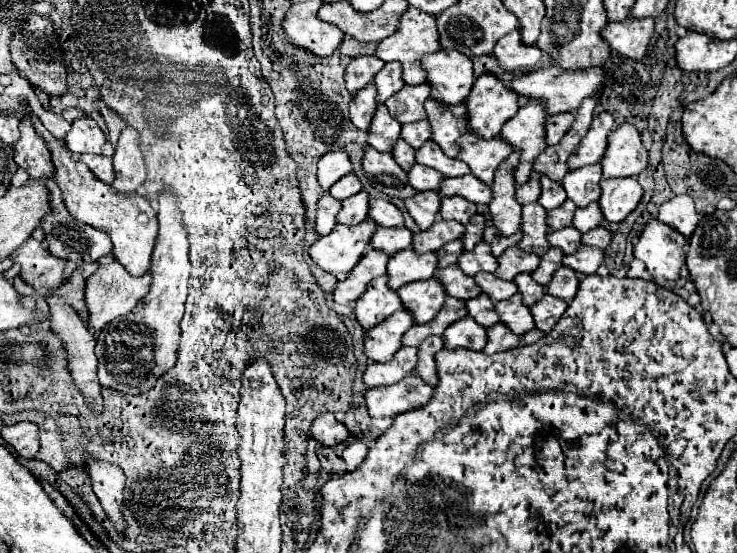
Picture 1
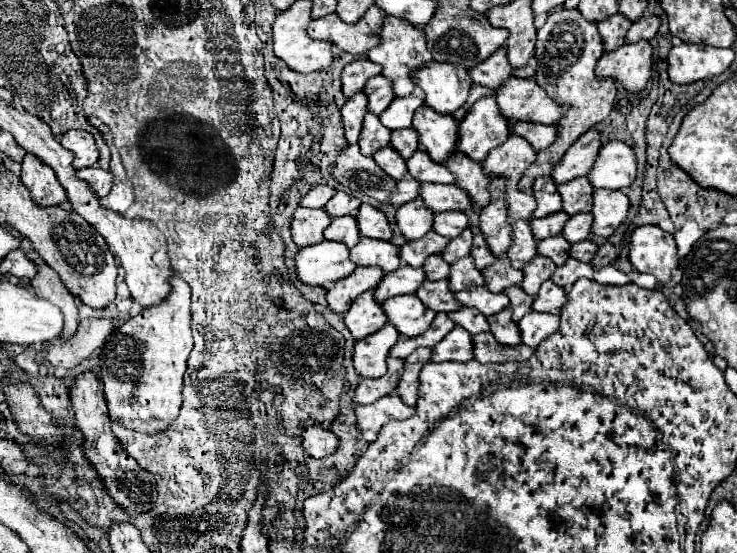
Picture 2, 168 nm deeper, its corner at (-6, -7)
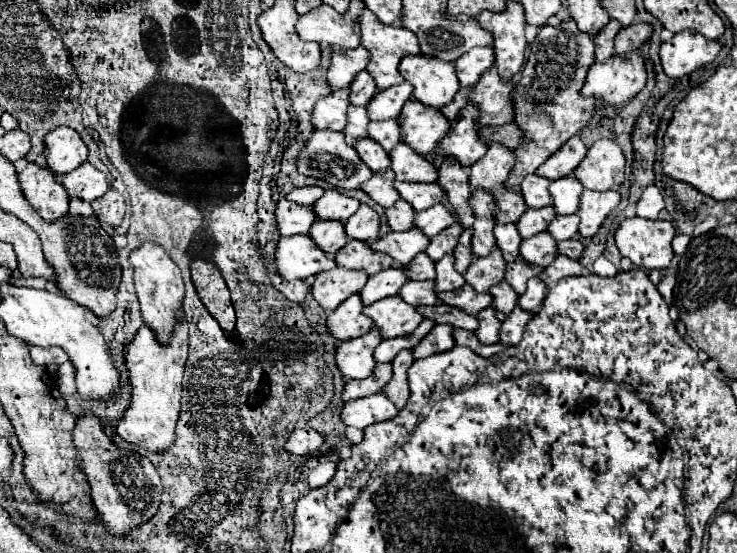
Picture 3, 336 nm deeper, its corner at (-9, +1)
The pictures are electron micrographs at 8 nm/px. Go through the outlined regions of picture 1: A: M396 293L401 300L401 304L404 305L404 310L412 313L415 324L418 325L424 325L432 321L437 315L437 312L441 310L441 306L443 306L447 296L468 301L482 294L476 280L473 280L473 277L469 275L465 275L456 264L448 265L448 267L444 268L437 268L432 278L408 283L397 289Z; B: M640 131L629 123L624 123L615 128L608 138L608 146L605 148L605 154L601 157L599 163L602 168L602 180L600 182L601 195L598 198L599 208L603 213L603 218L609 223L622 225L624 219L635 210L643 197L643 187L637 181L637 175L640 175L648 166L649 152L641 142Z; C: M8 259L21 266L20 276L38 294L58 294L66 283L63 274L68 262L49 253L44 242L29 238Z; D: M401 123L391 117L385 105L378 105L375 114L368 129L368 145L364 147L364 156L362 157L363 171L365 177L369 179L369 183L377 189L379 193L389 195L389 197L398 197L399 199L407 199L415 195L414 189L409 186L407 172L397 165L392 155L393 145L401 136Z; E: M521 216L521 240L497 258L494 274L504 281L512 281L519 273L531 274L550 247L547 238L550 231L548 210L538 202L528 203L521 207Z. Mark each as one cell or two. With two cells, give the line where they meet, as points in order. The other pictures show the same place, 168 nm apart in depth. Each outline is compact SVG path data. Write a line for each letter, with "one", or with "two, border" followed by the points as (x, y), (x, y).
A: two, border (432, 278), (440, 283), (448, 295)
B: two, border (602, 178), (629, 176), (636, 178)
C: one
D: two, border (368, 143), (377, 150), (391, 152)
E: two, border (516, 246), (525, 252), (535, 254), (539, 258)

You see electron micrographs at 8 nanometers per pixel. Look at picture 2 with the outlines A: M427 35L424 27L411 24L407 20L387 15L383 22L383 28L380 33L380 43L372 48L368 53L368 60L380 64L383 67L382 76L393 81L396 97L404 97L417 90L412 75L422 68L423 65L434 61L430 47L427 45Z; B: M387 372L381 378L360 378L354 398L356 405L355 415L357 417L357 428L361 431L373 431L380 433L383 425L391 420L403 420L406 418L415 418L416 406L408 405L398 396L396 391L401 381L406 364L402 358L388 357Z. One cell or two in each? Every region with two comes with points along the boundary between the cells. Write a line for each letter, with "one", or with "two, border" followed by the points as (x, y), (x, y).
A: one
B: two, border (395, 393), (388, 393), (369, 403), (359, 403), (356, 405)

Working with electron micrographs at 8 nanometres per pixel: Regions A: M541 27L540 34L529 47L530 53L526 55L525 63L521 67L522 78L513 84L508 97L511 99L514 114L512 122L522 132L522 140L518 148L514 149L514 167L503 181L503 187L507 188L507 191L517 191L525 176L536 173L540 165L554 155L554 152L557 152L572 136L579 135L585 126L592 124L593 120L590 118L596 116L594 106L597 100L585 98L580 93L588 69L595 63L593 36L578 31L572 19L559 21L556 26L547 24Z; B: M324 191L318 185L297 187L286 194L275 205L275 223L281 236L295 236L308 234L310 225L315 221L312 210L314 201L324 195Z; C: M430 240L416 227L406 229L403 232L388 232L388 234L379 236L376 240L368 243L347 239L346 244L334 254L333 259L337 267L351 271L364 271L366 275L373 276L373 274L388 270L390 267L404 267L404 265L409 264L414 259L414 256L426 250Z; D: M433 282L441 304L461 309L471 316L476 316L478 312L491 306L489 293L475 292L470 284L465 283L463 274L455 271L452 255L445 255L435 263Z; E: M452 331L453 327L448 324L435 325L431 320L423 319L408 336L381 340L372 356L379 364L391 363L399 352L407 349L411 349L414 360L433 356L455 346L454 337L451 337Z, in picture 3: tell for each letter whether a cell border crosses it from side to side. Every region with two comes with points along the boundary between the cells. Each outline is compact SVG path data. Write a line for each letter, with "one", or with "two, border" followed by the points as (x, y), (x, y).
A: one
B: two, border (285, 199), (298, 203), (310, 207)
C: two, border (367, 243), (372, 250), (387, 254), (392, 259), (394, 265)
D: two, border (464, 282), (456, 289), (437, 293)
E: two, border (434, 324), (429, 332), (411, 349)

